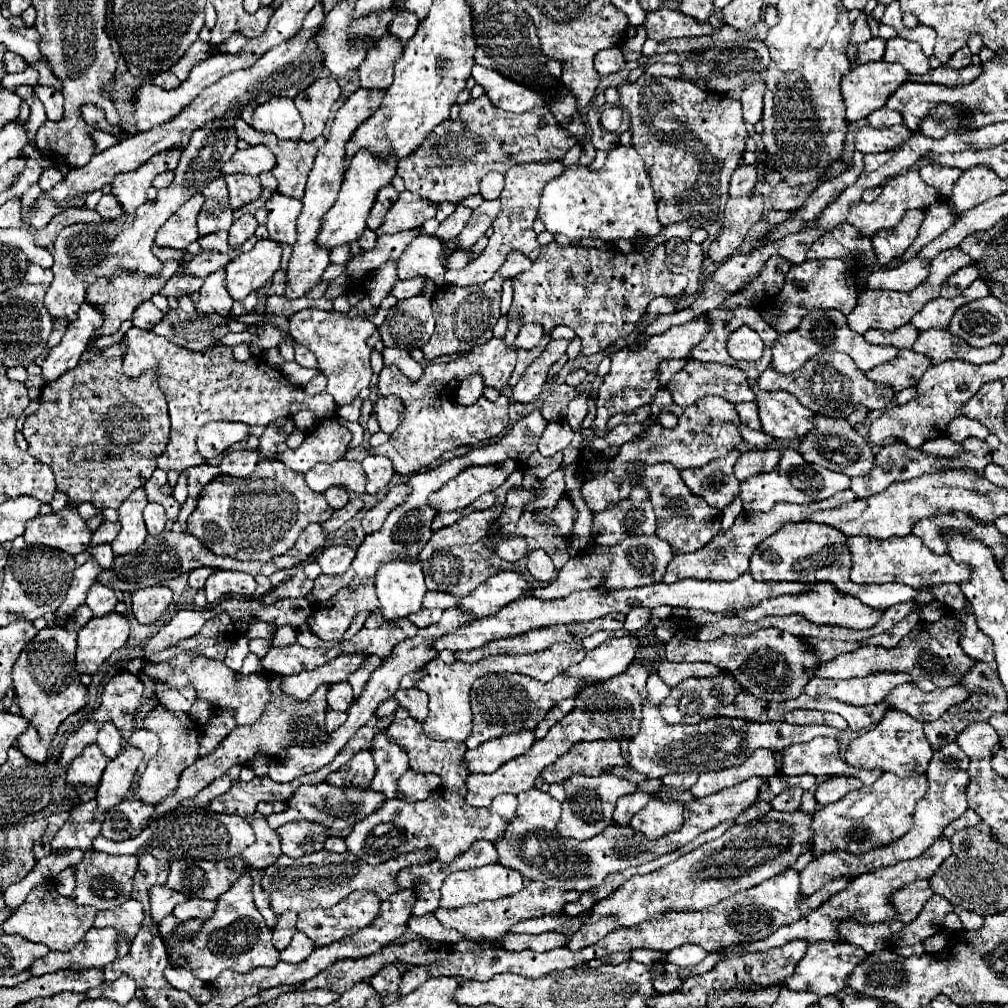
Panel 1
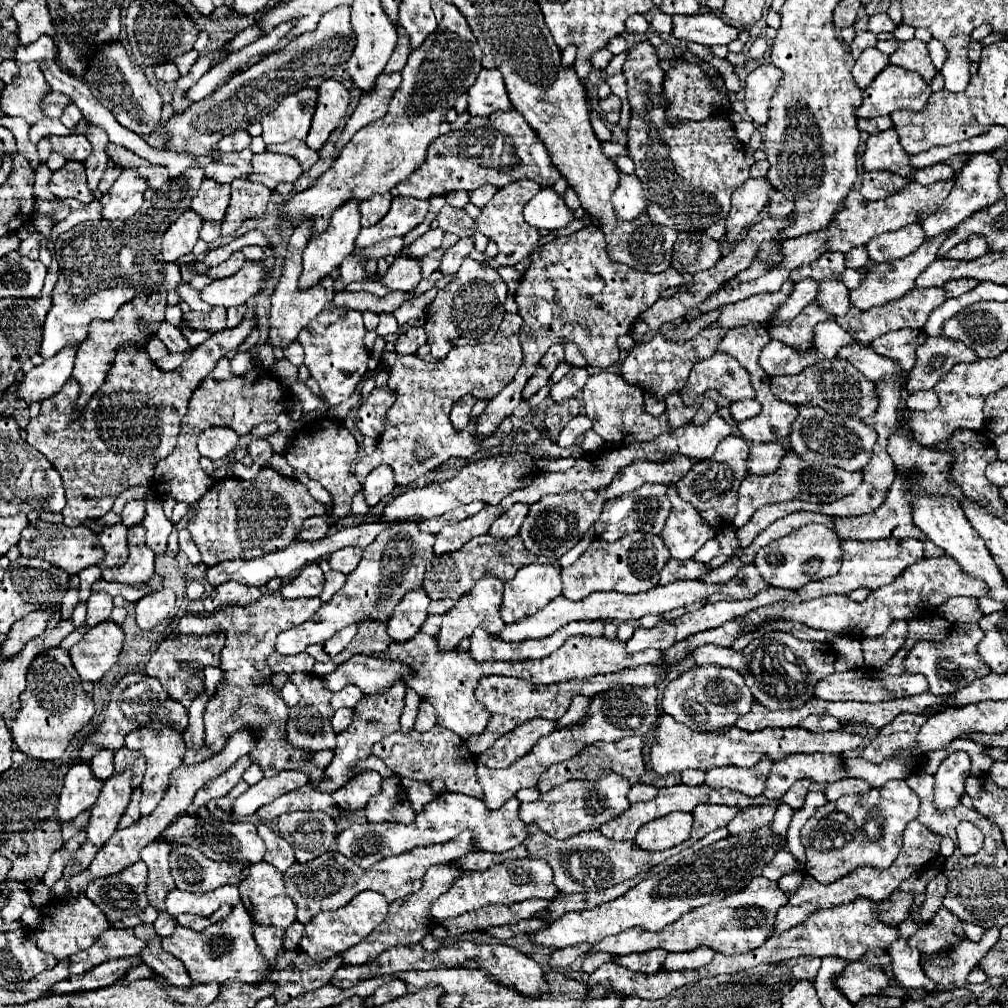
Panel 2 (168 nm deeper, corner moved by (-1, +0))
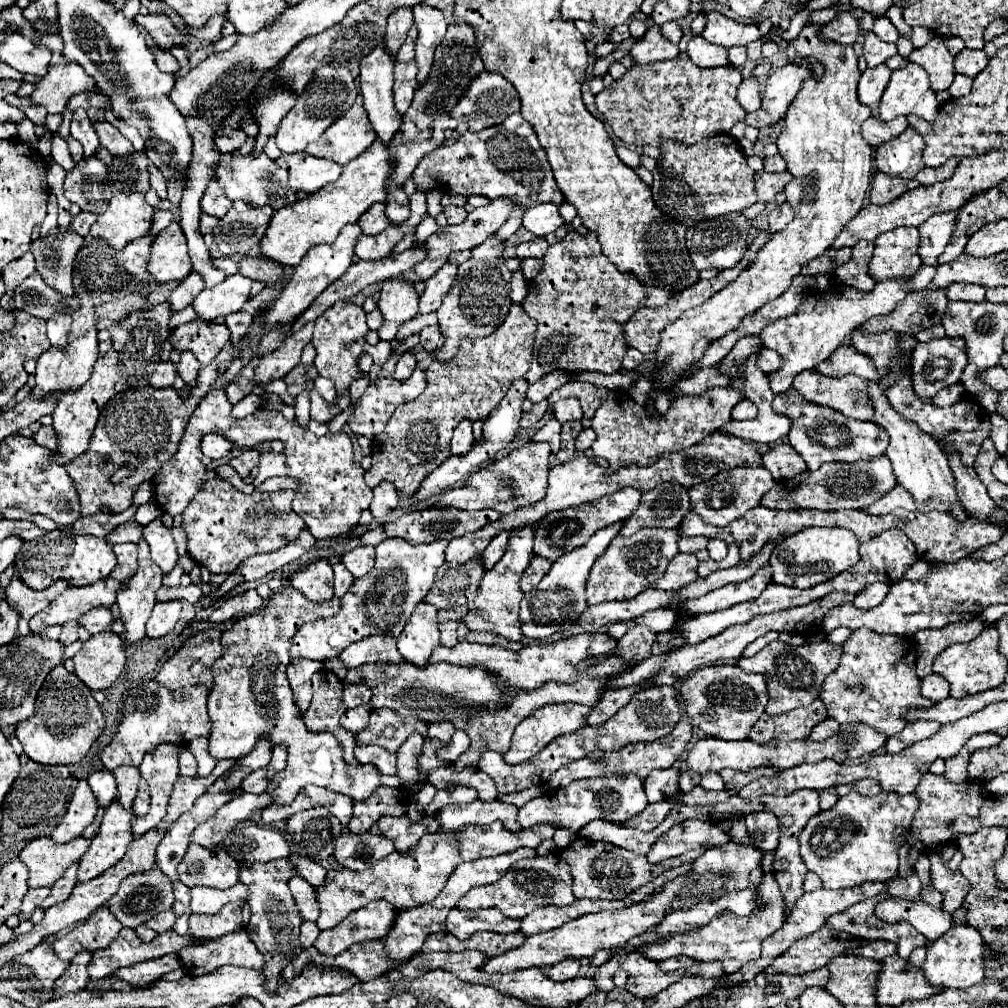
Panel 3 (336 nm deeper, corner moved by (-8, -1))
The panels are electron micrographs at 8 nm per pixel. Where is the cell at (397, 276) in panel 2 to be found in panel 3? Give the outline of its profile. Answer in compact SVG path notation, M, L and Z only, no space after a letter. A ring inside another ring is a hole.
M386 280L380 292L380 312L382 312L382 328L378 328L378 338L392 342L396 338L398 328L416 316L420 296L414 290L414 284L406 280Z

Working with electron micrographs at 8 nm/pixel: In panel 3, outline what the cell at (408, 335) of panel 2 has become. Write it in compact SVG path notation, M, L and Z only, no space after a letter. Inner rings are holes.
M406 352L406 354L402 354L402 358L398 360L398 364L396 364L396 370L394 370L394 374L392 374L392 378L396 378L396 380L408 380L410 378L410 374L414 372L414 368L416 368L416 360L414 360L414 354L412 352Z

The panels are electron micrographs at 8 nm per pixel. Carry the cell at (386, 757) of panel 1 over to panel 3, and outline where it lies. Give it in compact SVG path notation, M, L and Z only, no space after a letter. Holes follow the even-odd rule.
M382 816L378 820L378 828L380 834L384 834L388 840L392 840L396 852L410 852L418 840L426 834L426 832L438 832L440 824L436 818L424 818L420 824L412 824L406 816L394 818L394 816Z

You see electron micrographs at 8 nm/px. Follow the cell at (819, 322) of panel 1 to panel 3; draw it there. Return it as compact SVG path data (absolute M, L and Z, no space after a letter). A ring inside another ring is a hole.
M762 348L760 350L760 354L758 354L758 368L762 370L762 372L766 372L766 374L770 374L770 372L774 372L776 368L780 368L780 356L776 354L776 352L772 352L770 348Z

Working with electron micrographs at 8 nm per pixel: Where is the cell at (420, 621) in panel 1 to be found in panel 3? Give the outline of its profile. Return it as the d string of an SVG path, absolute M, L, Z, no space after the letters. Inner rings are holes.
M444 622L444 624L440 624L440 642L442 642L442 646L448 646L448 648L458 644L456 622Z

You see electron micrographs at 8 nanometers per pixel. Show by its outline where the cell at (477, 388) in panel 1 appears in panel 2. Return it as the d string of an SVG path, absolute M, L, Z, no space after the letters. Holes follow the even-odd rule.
M463 395L463 397L455 403L455 407L451 409L451 421L455 423L457 429L463 429L463 427L469 423L469 419L471 419L471 409L473 409L475 401L477 401L477 399L475 399L473 395Z

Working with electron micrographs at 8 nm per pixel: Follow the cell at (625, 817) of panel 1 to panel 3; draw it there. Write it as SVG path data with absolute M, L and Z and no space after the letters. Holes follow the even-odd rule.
M674 766L672 768L652 770L650 776L644 780L648 802L660 802L660 800L676 796L680 792L680 788L678 788L680 774L682 772L678 768L674 768Z

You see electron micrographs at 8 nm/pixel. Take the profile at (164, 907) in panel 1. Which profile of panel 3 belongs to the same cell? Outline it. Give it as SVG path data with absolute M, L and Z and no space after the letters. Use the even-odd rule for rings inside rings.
M236 884L228 890L216 890L216 888L192 888L192 912L196 914L216 914L220 908L232 900L246 898L248 888L244 884Z

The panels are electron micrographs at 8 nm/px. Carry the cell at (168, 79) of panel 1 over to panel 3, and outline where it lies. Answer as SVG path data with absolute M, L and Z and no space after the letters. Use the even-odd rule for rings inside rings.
M158 50L158 52L154 54L154 60L156 60L158 68L160 68L160 70L164 70L164 72L170 72L170 74L176 74L176 72L180 70L180 66L178 66L176 58L174 58L174 56L170 54L170 52L164 52L164 50Z

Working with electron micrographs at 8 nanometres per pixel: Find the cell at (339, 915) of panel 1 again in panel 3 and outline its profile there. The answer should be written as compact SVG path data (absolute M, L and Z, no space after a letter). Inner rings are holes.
M374 900L360 912L352 912L344 924L332 930L322 930L314 948L322 954L336 956L348 950L360 940L370 940L372 936L386 936L396 918L396 910L386 900Z

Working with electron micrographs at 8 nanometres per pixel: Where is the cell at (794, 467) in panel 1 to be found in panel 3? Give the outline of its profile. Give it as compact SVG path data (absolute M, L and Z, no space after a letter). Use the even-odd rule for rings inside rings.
M886 454L876 456L872 460L858 460L858 462L830 462L822 464L816 472L804 472L800 476L780 480L774 484L774 488L764 494L764 500L760 500L766 508L778 508L778 510L844 510L844 508L866 508L874 504L878 498L882 498L886 492L896 488L896 476L892 470L892 464Z

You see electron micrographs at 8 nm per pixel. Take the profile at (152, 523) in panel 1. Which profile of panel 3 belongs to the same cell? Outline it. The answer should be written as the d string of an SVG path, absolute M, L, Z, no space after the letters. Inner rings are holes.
M154 520L144 528L144 538L150 546L152 562L160 566L162 574L172 572L172 568L178 562L178 554L176 554L176 542L172 540L170 528L166 528L160 520Z

